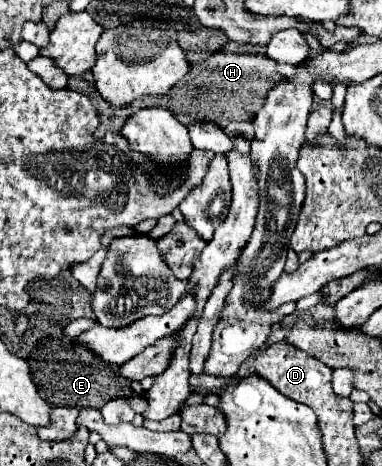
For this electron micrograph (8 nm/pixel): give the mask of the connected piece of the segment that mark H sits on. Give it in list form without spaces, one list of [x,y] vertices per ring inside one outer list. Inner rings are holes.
[[[198,28],[198,30],[182,30],[178,32],[178,44],[180,48],[188,50],[202,50],[196,52],[196,60],[192,60],[192,72],[182,78],[176,86],[172,86],[172,90],[168,90],[164,96],[148,96],[148,98],[140,98],[136,102],[130,102],[128,106],[120,106],[116,110],[112,110],[104,98],[98,102],[98,110],[102,120],[106,122],[106,126],[102,126],[102,130],[112,130],[112,132],[120,132],[124,120],[138,112],[140,108],[148,108],[148,106],[162,106],[166,110],[170,110],[182,124],[192,124],[192,122],[214,122],[216,126],[224,128],[230,120],[242,122],[242,120],[252,120],[256,116],[256,112],[260,110],[260,106],[264,104],[264,98],[268,94],[268,90],[272,88],[272,84],[278,78],[284,78],[282,74],[276,72],[276,62],[272,62],[272,58],[264,56],[264,54],[250,54],[250,52],[236,52],[232,46],[238,46],[236,42],[228,42],[224,38],[222,30],[208,30],[208,28]]]

